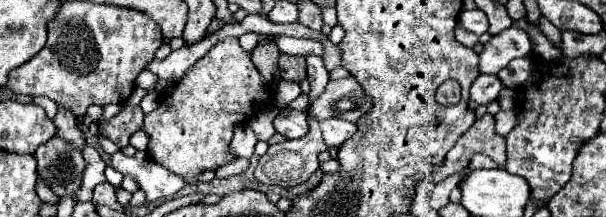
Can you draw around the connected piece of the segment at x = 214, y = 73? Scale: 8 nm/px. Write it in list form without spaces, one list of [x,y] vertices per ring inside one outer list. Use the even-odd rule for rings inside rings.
[[[225,38],[217,42],[201,60],[197,60],[187,70],[187,74],[173,84],[171,92],[165,92],[161,96],[157,110],[145,114],[141,130],[149,136],[147,154],[163,168],[181,176],[185,184],[197,184],[199,182],[197,176],[201,172],[217,170],[219,166],[225,166],[235,158],[229,148],[233,138],[233,126],[241,120],[249,120],[253,112],[263,106],[269,106],[269,88],[265,88],[261,74],[253,66],[251,58],[239,46],[239,40]]]

